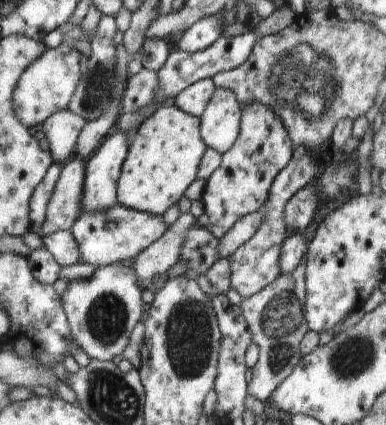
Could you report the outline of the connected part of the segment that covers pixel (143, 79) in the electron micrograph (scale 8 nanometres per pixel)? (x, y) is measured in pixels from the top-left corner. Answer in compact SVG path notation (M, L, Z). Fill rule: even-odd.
M143 68L139 74L127 79L127 88L122 92L120 113L127 114L143 110L155 102L155 92L159 88L157 72Z

